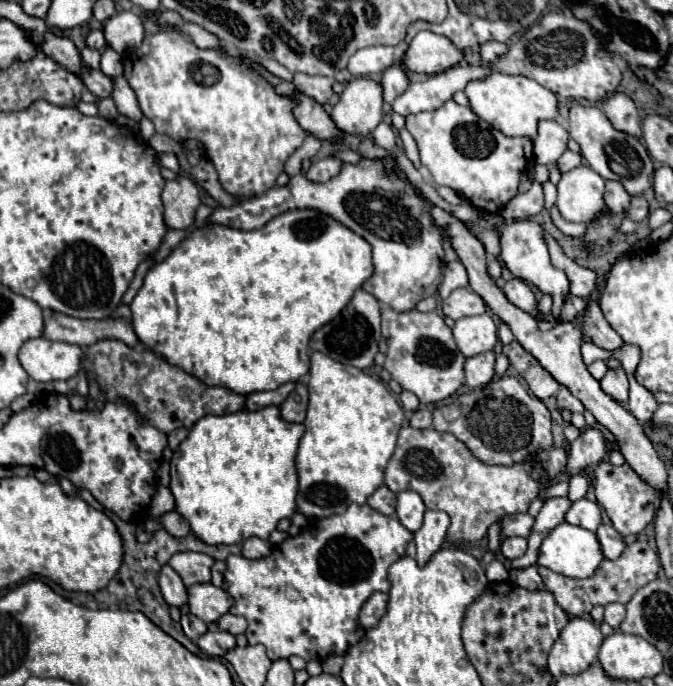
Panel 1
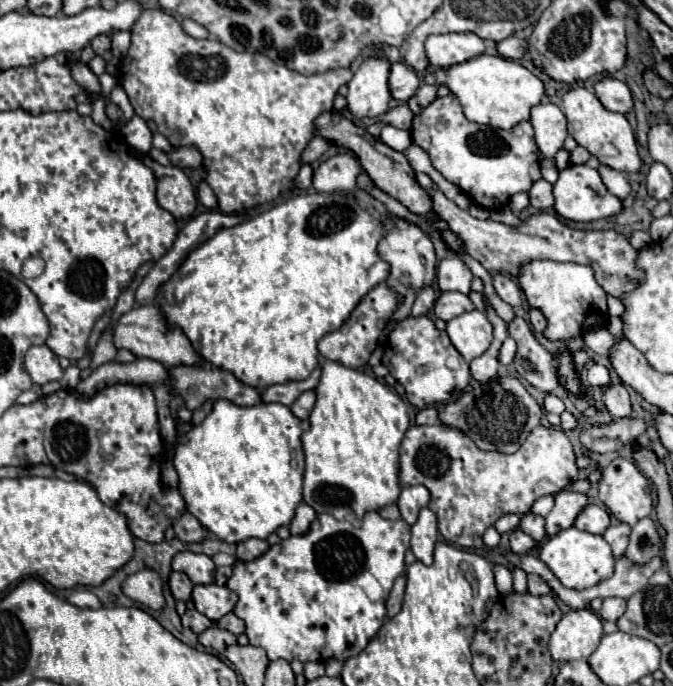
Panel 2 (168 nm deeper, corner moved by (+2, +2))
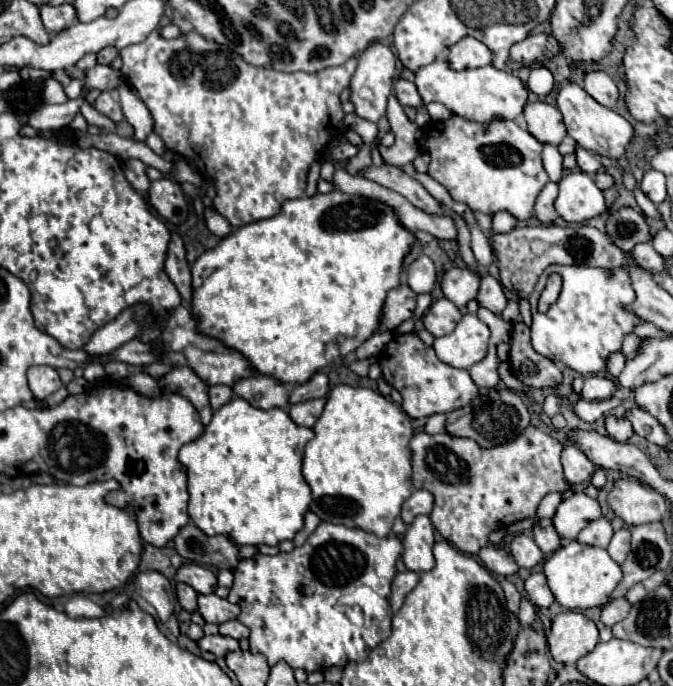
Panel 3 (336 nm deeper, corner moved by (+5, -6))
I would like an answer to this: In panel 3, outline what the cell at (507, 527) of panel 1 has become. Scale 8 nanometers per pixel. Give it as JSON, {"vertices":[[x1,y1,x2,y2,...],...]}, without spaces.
{"vertices":[[535,524,533,526,533,540,535,540,535,544,541,548,541,552,545,556,553,554,561,546,561,538,557,536,557,532,551,526,541,528,539,524]]}

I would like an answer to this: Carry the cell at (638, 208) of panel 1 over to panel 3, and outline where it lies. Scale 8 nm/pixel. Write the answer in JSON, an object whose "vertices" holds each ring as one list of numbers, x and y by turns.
{"vertices":[[569,170,559,182,555,210,567,222,585,222,601,216,607,206,603,192,597,188,595,180,589,174,581,170]]}

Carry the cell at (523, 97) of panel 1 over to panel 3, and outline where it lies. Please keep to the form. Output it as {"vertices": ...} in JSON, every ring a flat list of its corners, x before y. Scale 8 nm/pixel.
{"vertices":[[437,58,433,64,421,68,415,74,415,86,423,98,423,106,419,108,417,118,415,118,415,124,419,124,419,126,425,124,425,118,427,118,425,106,433,100,445,104,453,114,457,114,465,120,483,124,483,128,487,128,497,118,515,120,523,112,525,104,529,102,527,100,527,96,529,96,527,86,509,70,503,72,503,70,495,68,493,64,457,72,457,70,451,70,443,58]]}

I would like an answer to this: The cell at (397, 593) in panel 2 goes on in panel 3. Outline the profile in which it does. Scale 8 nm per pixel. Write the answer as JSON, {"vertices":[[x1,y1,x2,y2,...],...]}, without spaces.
{"vertices":[[399,572,395,576,393,590,391,590,391,598,389,598,393,612,399,612,399,608,403,606,405,596,415,588,417,580,419,580,419,574,417,572]]}

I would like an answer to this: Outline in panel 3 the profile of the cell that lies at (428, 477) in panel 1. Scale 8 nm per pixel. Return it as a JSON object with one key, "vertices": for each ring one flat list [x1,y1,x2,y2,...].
{"vertices":[[529,426,513,442,489,450,447,432,433,436,417,432,409,442,409,450,413,486,435,496,435,506,429,514,435,530,465,554,479,554,491,532,523,518,535,518,543,496,571,490,561,466,563,444,535,426]]}

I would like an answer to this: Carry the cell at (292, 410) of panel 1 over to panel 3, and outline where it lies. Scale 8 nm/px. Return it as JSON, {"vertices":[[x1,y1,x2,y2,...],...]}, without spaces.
{"vertices":[[317,398,317,400,307,400,303,404,293,404,289,408,289,416,295,424,299,426,307,426,311,428,315,424,315,420,321,416,325,406,325,398]]}

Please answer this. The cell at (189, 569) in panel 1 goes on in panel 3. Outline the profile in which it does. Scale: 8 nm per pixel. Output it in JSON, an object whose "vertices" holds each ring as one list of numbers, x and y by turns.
{"vertices":[[185,564,179,568,179,572,175,574,177,582,185,582,189,584,197,594,211,594,215,592,217,586,217,576,199,564]]}

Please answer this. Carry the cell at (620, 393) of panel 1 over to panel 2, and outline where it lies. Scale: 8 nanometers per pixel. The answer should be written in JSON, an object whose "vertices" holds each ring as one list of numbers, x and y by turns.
{"vertices":[[608,386,604,390,604,404,608,408,608,412,612,414,612,418,630,418,632,414,632,406,630,406,630,398,628,392,624,390,624,386]]}

